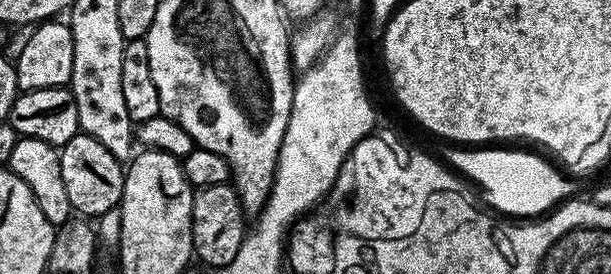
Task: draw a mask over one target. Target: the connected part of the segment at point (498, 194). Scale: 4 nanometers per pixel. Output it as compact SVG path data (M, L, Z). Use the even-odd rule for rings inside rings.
M454 147L446 161L458 172L477 182L486 192L492 206L507 216L529 218L539 216L556 207L574 192L572 184L547 161L529 152L491 150L492 148Z

